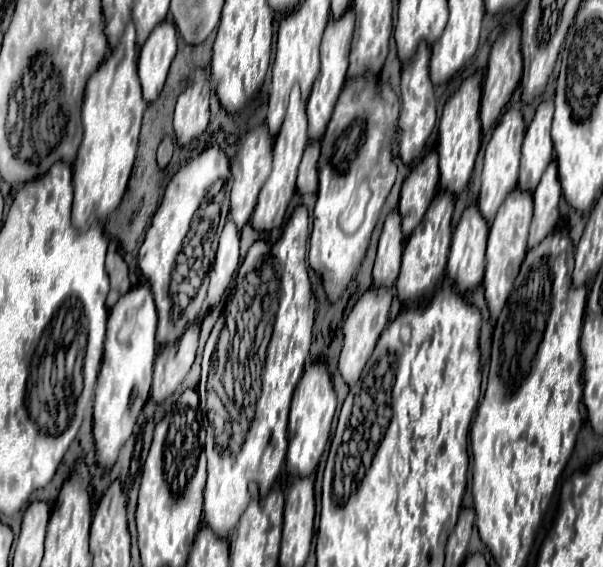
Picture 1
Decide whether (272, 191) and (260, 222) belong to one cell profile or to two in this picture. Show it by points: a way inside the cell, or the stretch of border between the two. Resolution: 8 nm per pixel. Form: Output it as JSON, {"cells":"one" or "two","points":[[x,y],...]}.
{"cells":"one","points":[[263,222]]}

